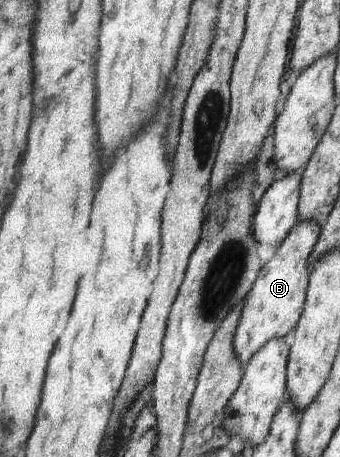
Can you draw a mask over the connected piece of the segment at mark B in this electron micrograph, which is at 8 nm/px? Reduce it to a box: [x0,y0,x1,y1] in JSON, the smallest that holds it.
[233,222,320,366]

